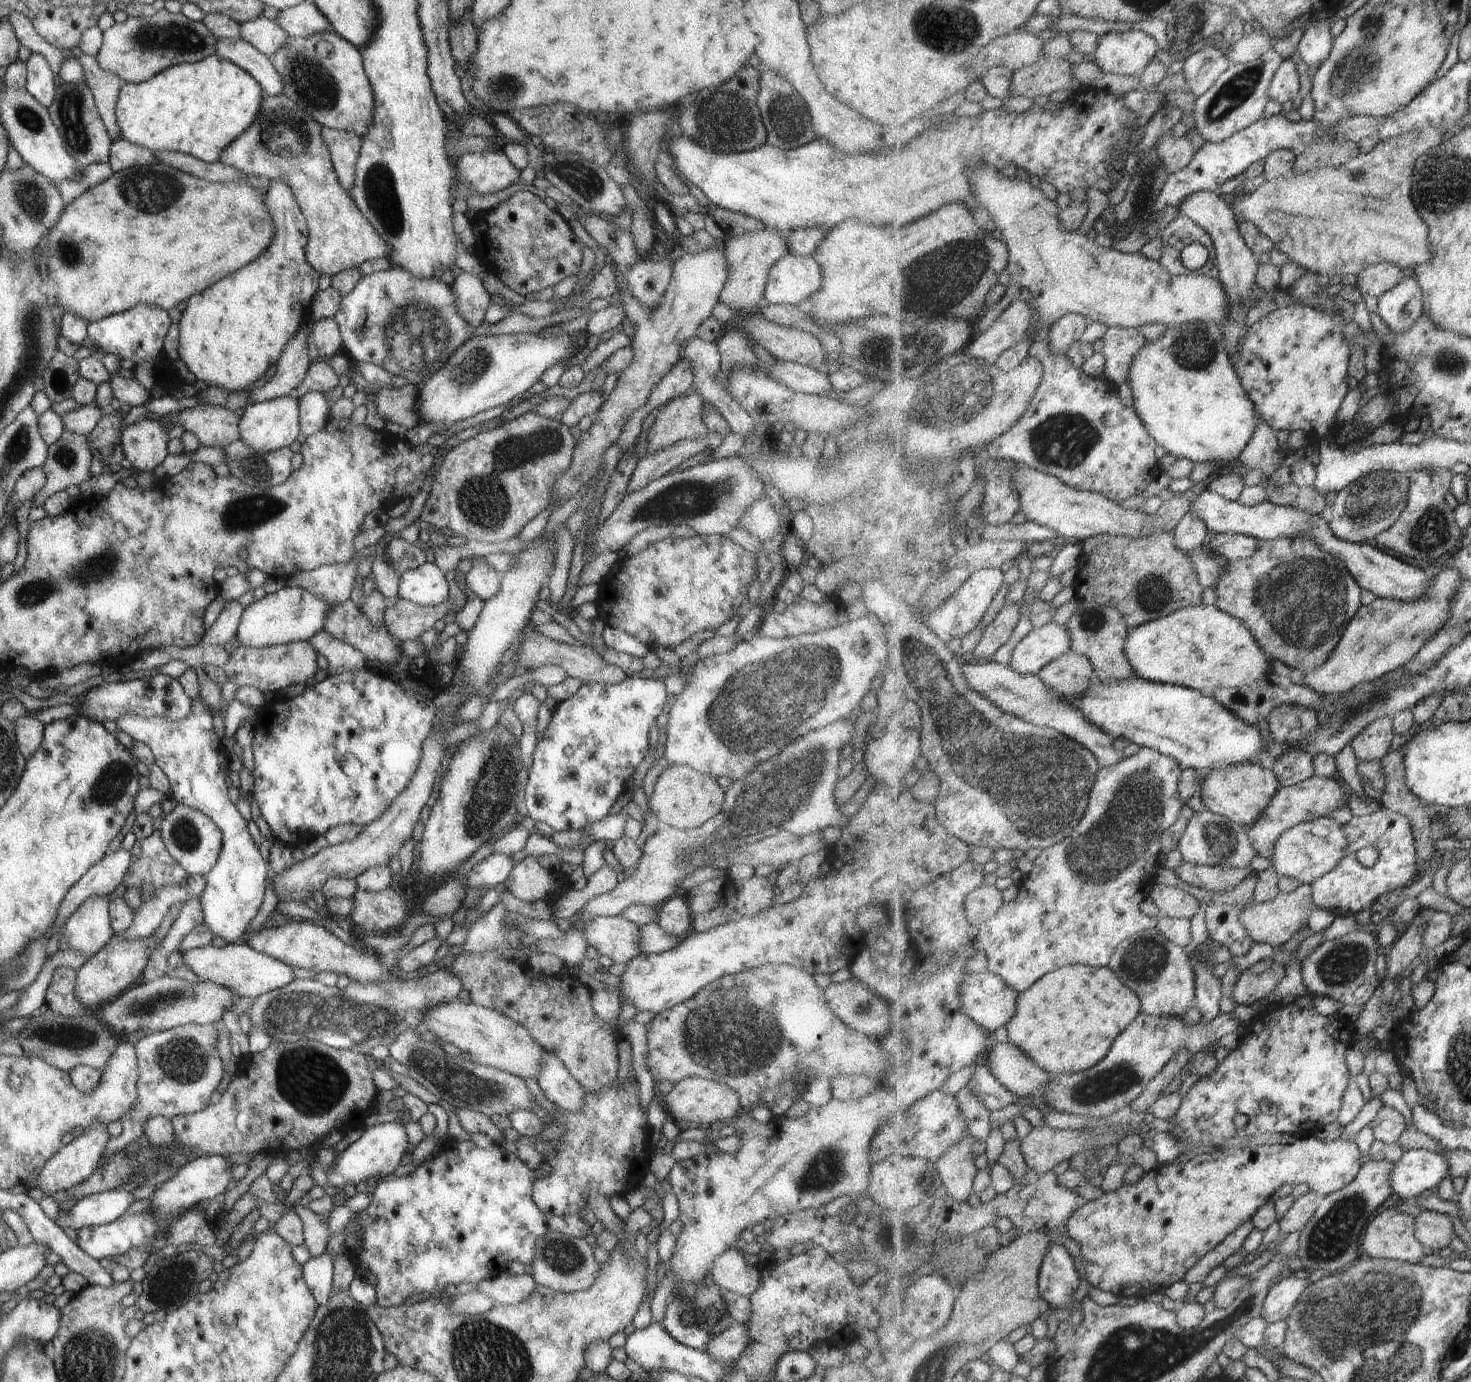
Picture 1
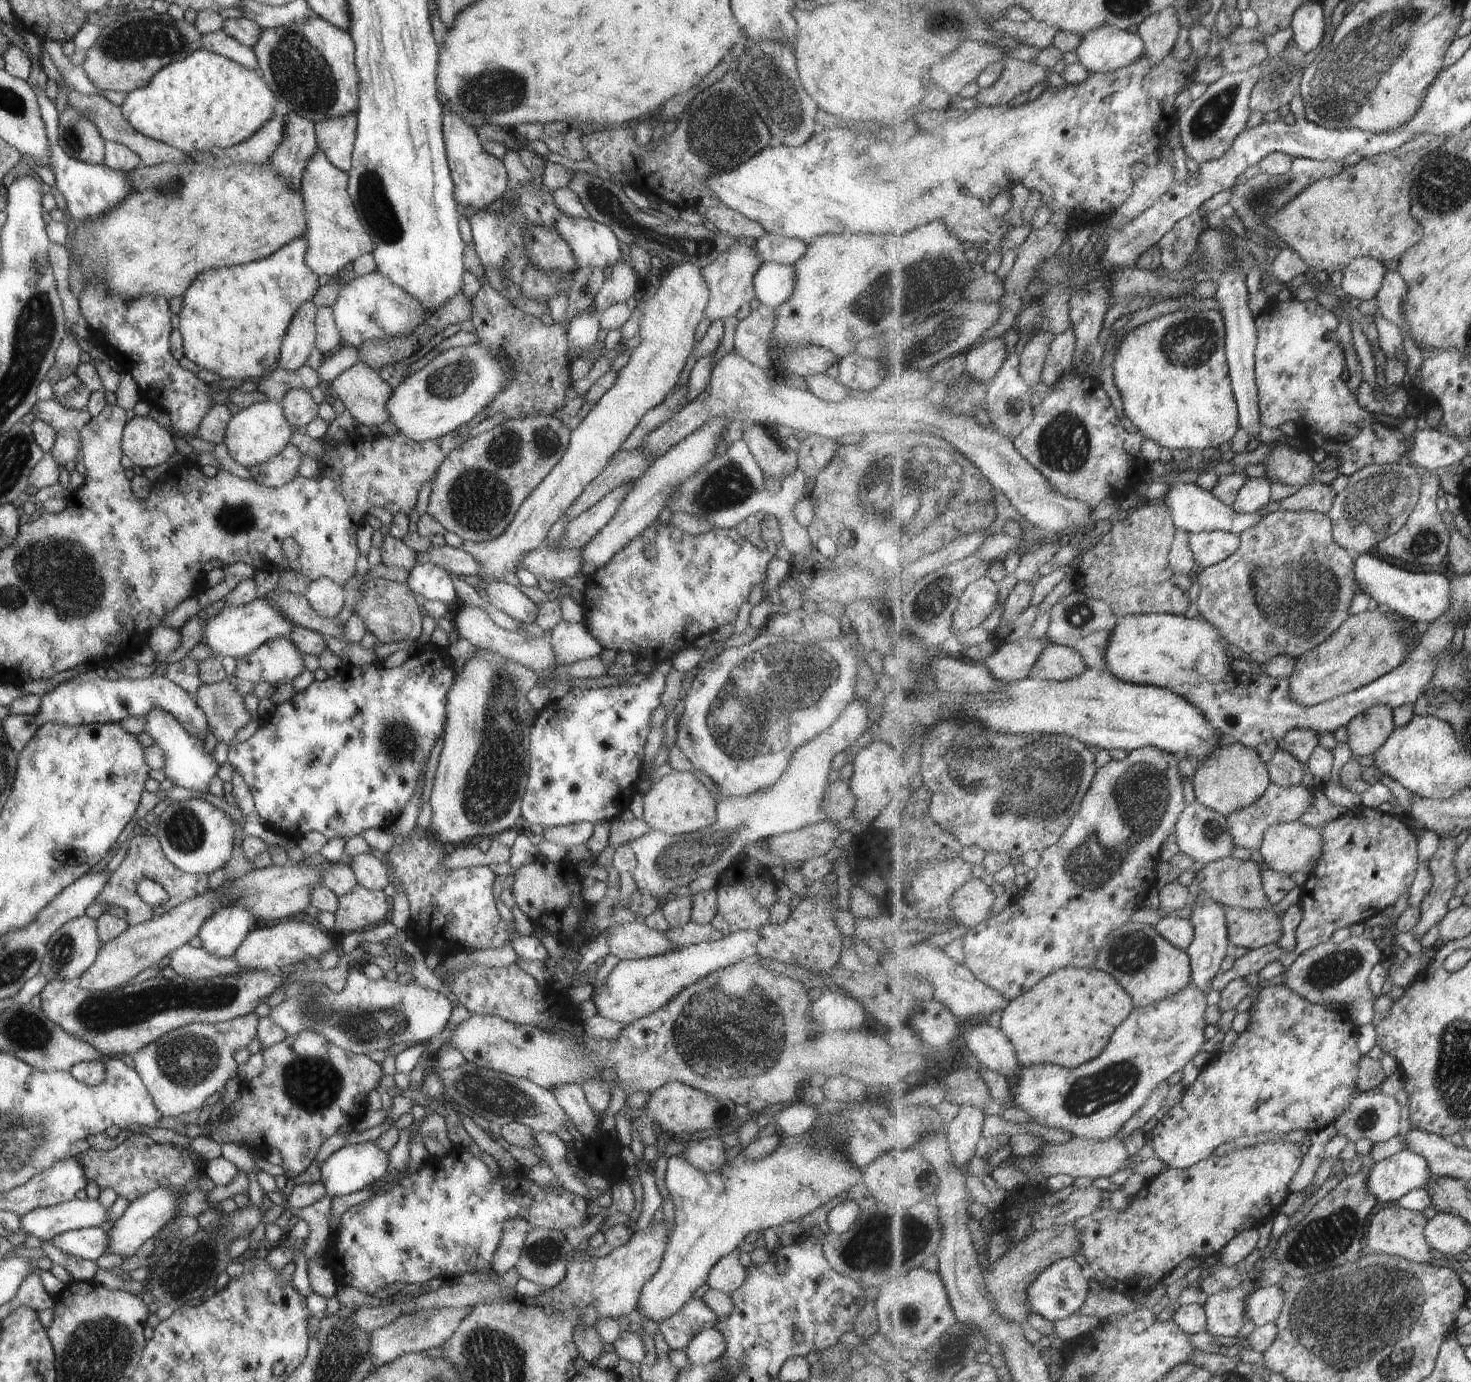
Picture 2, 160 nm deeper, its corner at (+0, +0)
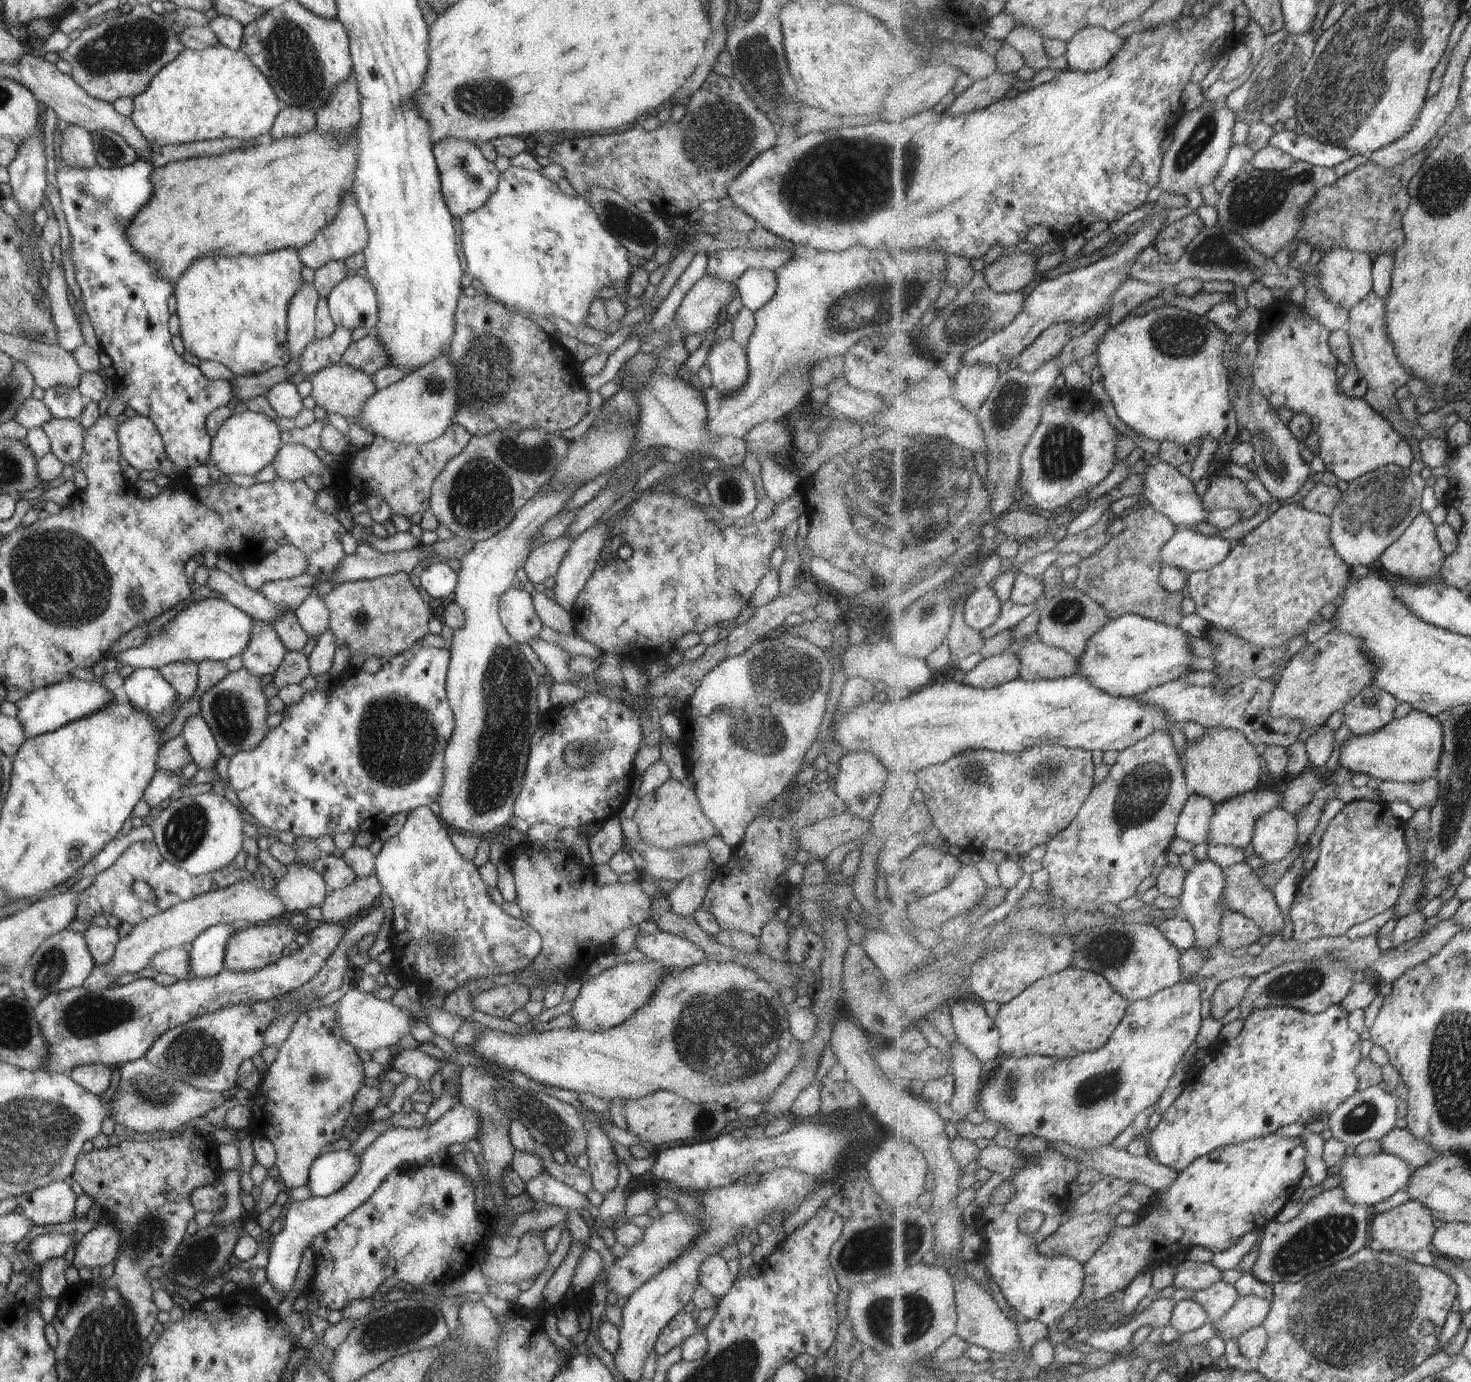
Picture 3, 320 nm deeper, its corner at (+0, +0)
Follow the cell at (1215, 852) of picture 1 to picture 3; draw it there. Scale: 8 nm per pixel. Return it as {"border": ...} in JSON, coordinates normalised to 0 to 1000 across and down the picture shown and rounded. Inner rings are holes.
{"border":[[[810,572],[809,578],[801,593],[800,604],[812,611],[823,611],[823,596],[826,584],[825,580]]]}

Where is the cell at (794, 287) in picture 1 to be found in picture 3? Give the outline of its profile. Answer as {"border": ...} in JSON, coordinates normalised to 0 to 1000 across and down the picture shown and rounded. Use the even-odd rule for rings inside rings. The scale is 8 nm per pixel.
{"border":[[[508,194],[499,205],[504,221],[514,225],[525,214],[528,203],[526,196]]]}

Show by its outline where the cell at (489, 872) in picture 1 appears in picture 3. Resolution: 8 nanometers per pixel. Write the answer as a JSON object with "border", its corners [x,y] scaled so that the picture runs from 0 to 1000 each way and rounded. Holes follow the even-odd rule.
{"border":[[[289,582],[277,587],[276,593],[271,602],[260,609],[260,613],[254,619],[254,632],[260,645],[267,654],[264,682],[266,699],[274,712],[281,711],[290,725],[294,724],[295,721],[307,718],[316,709],[327,707],[332,711],[338,705],[351,705],[365,692],[368,685],[368,678],[361,669],[354,664],[347,664],[339,655],[335,653],[331,642],[326,635],[325,628],[309,615],[305,601],[301,600],[298,594]],[[337,682],[350,684],[352,688],[349,695],[343,698],[337,698],[332,692],[332,687]]]}

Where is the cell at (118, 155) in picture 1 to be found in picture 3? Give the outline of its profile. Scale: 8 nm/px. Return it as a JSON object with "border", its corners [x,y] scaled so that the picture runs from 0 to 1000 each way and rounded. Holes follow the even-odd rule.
{"border":[[[69,93],[61,96],[65,119],[74,122],[88,119],[93,113],[92,109],[79,96]]]}

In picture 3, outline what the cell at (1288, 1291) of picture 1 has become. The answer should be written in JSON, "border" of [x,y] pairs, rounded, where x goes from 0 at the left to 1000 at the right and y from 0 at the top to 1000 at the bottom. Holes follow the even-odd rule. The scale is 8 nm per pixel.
{"border":[[[848,937],[846,938],[842,938],[839,946],[834,949],[834,951],[831,952],[829,956],[825,957],[825,961],[827,964],[829,964],[829,967],[832,970],[835,970],[835,968],[842,968],[844,965],[846,965],[850,961],[857,959],[863,950],[864,949],[864,941],[861,939],[857,939],[853,937]]]}

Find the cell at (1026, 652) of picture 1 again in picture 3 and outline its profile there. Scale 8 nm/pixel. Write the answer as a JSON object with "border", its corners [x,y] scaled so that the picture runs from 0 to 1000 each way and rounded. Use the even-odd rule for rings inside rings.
{"border":[[[678,473],[668,478],[659,486],[653,488],[655,496],[665,499],[676,499],[693,491],[693,478],[691,473]]]}

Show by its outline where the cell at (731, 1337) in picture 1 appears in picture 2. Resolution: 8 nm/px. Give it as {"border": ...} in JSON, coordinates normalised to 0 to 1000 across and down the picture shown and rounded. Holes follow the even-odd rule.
{"border":[[[483,960],[475,964],[464,978],[470,988],[477,988],[486,984],[492,975],[492,966]]]}

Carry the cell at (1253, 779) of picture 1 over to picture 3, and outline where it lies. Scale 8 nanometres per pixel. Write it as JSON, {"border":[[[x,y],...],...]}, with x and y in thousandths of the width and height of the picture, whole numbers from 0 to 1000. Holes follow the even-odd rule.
{"border":[[[822,526],[814,537],[806,539],[804,551],[808,569],[826,582],[847,575],[858,569],[859,551],[852,538],[844,530],[834,526]]]}

